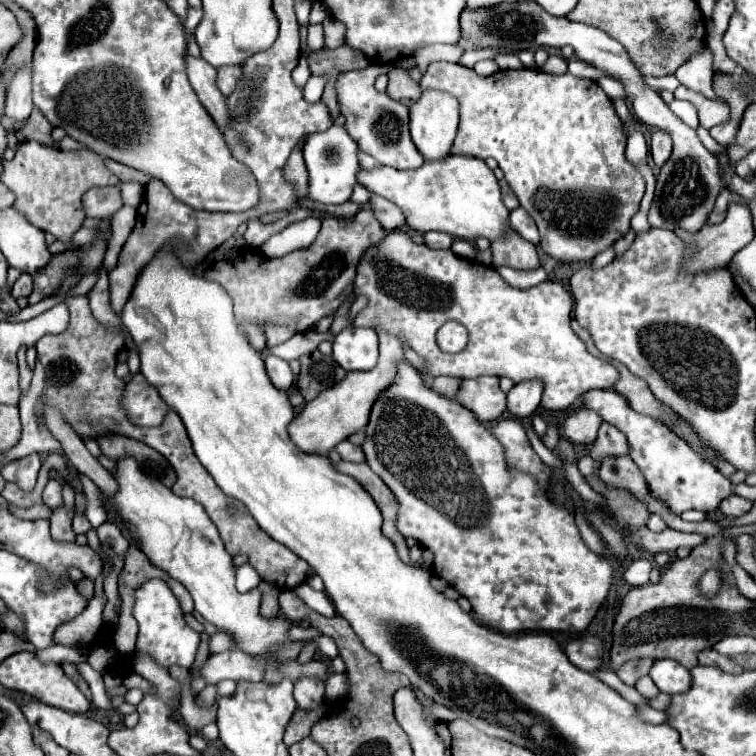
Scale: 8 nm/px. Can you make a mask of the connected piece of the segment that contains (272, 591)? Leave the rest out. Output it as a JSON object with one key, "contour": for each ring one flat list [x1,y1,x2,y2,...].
{"contour":[[261,581,259,589,263,591,261,615,263,615,265,619,275,619,275,617,279,617,279,603,277,603,277,595,279,595,279,591,277,591,277,587,273,587,271,583]]}

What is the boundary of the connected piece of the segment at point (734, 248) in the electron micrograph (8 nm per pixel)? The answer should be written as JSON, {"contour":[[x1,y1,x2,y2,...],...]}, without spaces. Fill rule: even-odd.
{"contour":[[729,203,729,209,727,209,727,217,723,223,719,225,703,225,701,231,697,233,689,233,685,229,675,229,675,233,683,239,683,241,693,241,697,243,697,251,695,255,687,261,687,269,691,273,701,273,701,271,711,271,715,267,725,267,731,257,741,249,745,247,751,239,753,239,753,217,751,217,751,211,749,207,741,205,741,203]]}

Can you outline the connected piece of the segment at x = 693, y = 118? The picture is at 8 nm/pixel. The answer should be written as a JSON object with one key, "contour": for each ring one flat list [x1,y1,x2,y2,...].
{"contour":[[673,101,673,103,669,103,669,109,685,123,685,125,689,125,689,127,693,127,693,129,697,129,697,125,699,125,699,119,697,119,697,111,695,111,695,107,691,105,691,103,685,103,685,101]]}

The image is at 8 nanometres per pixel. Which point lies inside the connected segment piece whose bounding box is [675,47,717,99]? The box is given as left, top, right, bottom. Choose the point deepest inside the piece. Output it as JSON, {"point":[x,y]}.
{"point":[696,73]}

